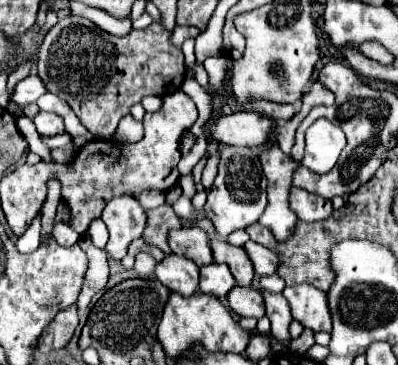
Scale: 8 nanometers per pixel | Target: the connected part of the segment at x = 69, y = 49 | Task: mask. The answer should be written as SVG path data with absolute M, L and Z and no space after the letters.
M63 16L51 32L45 36L41 48L39 48L37 68L39 78L43 80L45 88L65 100L81 124L97 138L111 138L115 134L115 128L123 116L129 114L131 106L141 102L143 96L167 96L181 88L185 80L185 62L183 52L179 46L171 44L171 30L161 26L159 22L153 22L145 30L131 30L127 36L111 36L97 28L95 24L81 20L77 16Z

